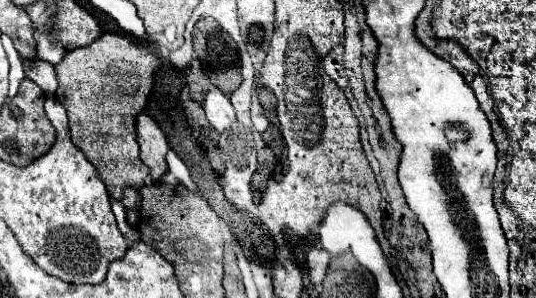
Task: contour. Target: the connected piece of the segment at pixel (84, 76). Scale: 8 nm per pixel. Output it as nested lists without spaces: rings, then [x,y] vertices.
[[[105,33],[99,39],[95,39],[87,47],[71,49],[65,59],[55,67],[59,87],[57,87],[57,99],[65,105],[69,115],[69,129],[71,139],[79,145],[79,149],[85,151],[85,157],[95,163],[99,177],[103,179],[107,191],[115,199],[123,199],[123,189],[135,187],[141,189],[145,177],[149,175],[147,165],[139,159],[139,145],[137,145],[137,131],[135,131],[135,119],[139,113],[143,113],[149,91],[153,85],[153,71],[159,65],[159,55],[145,43],[135,41],[131,35],[119,35],[119,33]]]

